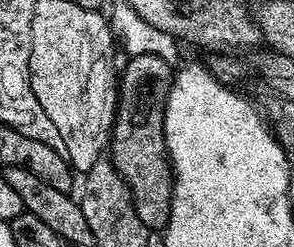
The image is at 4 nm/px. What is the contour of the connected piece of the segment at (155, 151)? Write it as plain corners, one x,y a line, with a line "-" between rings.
126,71
120,75
120,103
130,110
130,128
126,131
126,148
122,151
121,174
132,184
139,214
145,222
169,224
175,184
171,157
166,149
163,98
150,97
150,81
146,76

